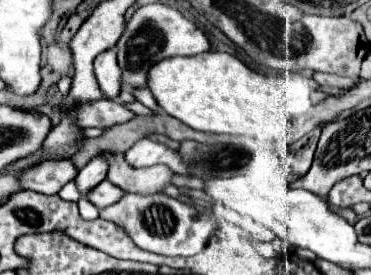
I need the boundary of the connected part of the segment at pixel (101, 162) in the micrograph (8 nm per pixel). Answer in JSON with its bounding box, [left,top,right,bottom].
[74,152,110,194]

